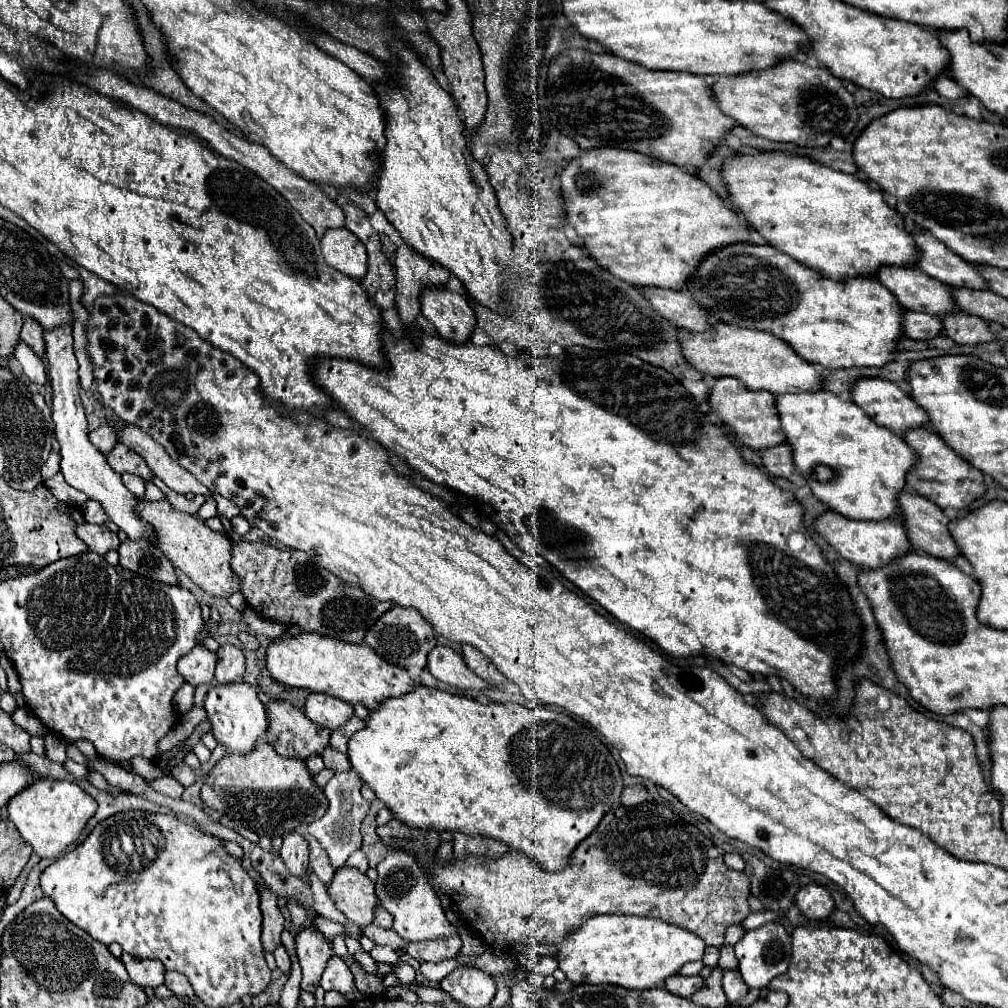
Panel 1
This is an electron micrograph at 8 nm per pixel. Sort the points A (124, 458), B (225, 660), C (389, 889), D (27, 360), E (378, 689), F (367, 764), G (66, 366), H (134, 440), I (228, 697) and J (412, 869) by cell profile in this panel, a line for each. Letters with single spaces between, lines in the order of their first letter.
A
B
C J
D
E
F
G
H
I

